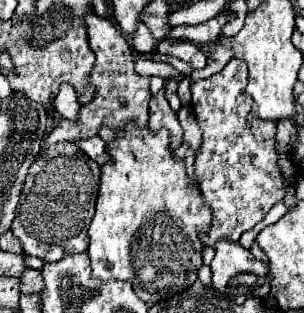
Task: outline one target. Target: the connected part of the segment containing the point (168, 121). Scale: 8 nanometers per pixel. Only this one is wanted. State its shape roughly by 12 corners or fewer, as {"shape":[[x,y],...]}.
{"shape":[[164,88],[150,98],[150,130],[168,128],[170,146],[182,144],[176,112]]}

